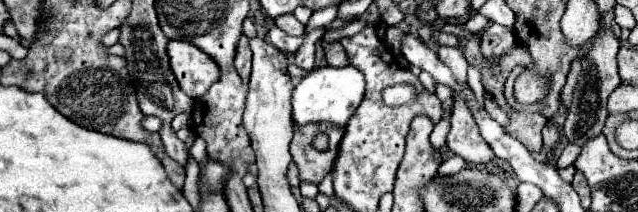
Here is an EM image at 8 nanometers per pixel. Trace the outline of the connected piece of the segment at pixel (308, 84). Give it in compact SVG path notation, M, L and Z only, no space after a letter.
M321 66L309 72L293 90L293 122L303 126L309 122L333 122L337 126L347 126L351 114L357 110L365 94L365 78L355 66L333 68Z

